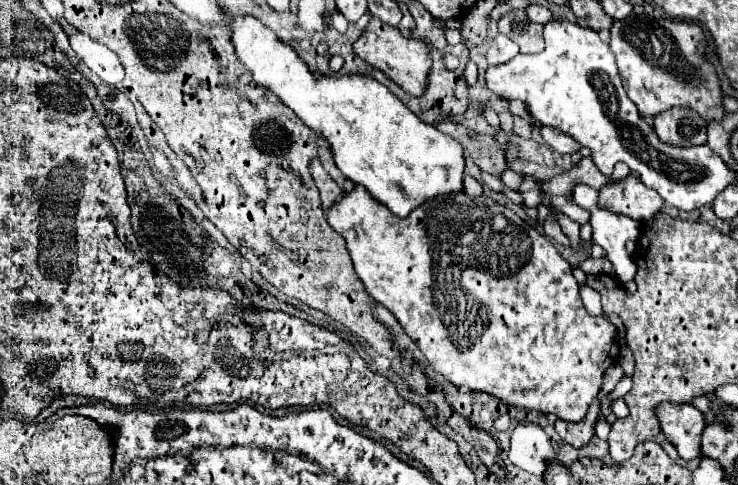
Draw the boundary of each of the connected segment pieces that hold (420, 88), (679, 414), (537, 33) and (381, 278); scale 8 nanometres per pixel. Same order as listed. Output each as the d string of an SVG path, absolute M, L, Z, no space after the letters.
M371 20L363 32L363 36L353 44L353 50L367 64L385 72L393 82L397 82L411 96L421 96L427 90L427 76L431 70L429 44L419 38L407 38L399 28L383 24L381 20Z
M661 404L657 410L665 438L677 448L683 460L701 458L701 434L705 424L703 412L691 404Z
M509 10L499 20L499 32L519 44L521 54L537 54L545 48L543 24L535 24L527 18L525 10Z
M355 186L355 190L347 192L339 202L335 202L327 214L327 222L335 232L339 232L345 238L347 250L355 264L355 272L363 280L365 290L371 294L371 298L375 298L379 304L389 308L389 312L401 322L407 336L411 340L415 340L415 344L427 356L433 370L443 374L447 382L455 384L455 386L467 386L475 392L487 392L487 394L503 400L509 406L537 410L543 414L553 414L553 416L557 416L561 420L569 420L569 422L583 420L591 400L597 396L597 392L601 388L601 378L603 378L605 370L611 364L615 364L619 358L621 346L619 346L619 338L617 338L617 328L615 328L615 324L611 324L611 320L605 314L591 316L585 310L585 306L579 298L579 284L571 274L571 270L573 270L571 264L529 222L525 222L513 210L501 206L499 202L495 202L491 198L485 198L485 196L471 198L463 192L451 194L451 196L437 196L435 200L427 202L425 206L415 208L415 212L411 212L407 218L397 218L381 202L377 202L363 186Z

